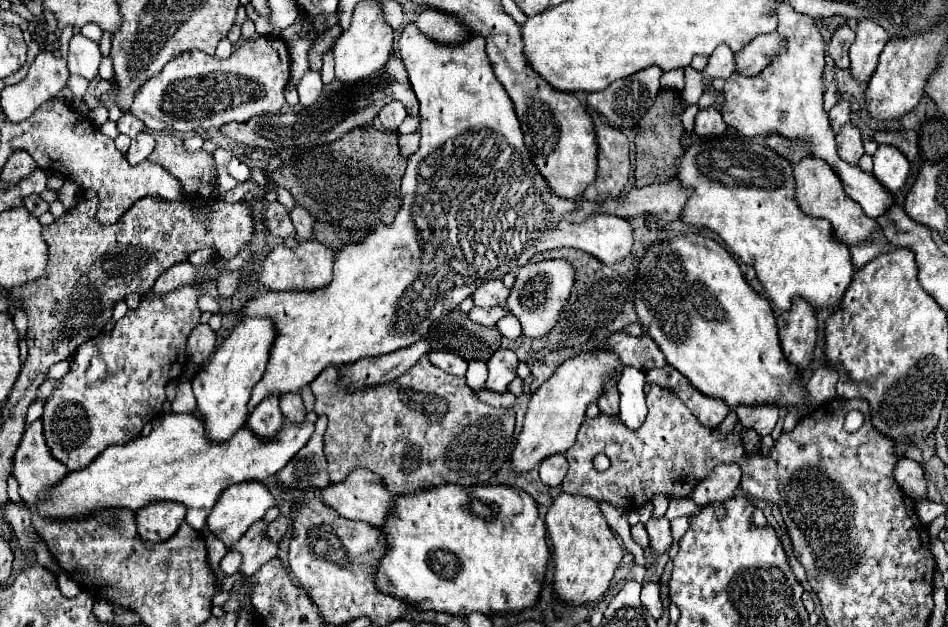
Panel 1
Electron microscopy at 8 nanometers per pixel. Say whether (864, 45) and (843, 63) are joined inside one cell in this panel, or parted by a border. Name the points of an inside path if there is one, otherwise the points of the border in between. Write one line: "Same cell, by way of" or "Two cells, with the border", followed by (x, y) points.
Two cells, with the border (850, 69), (851, 61), (849, 56), (849, 50), (852, 46), (852, 43), (855, 41), (854, 25)

